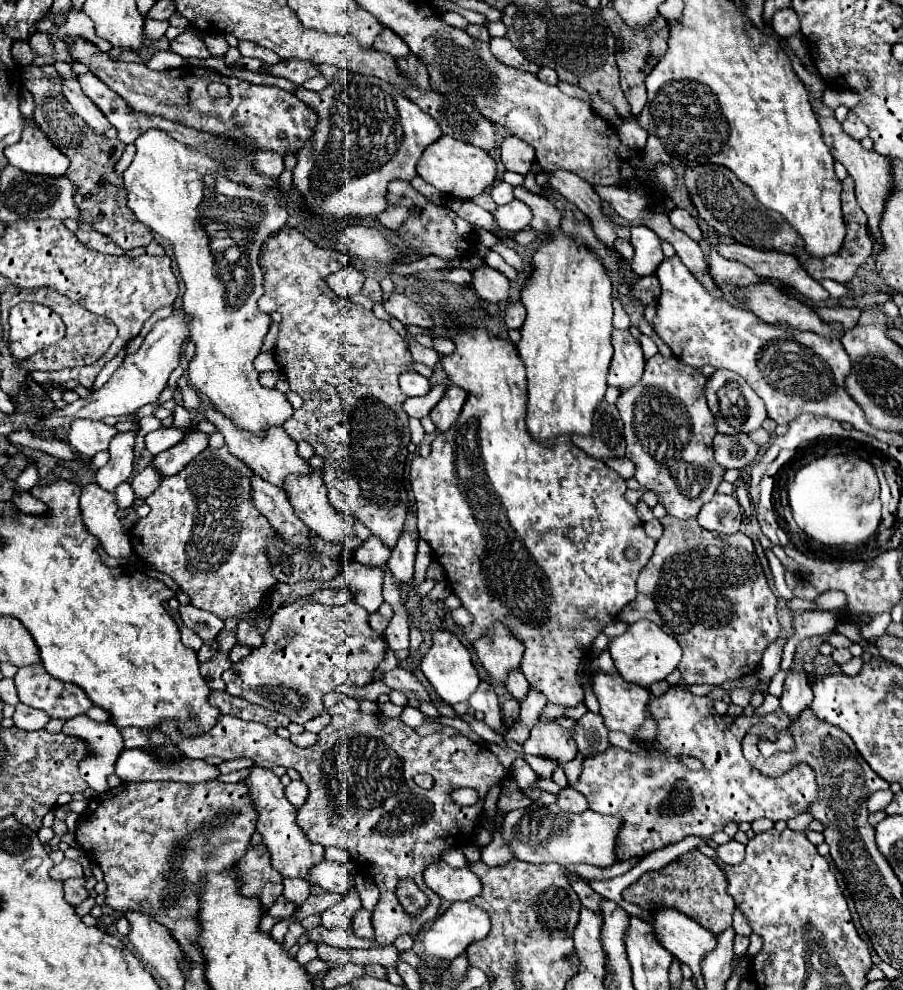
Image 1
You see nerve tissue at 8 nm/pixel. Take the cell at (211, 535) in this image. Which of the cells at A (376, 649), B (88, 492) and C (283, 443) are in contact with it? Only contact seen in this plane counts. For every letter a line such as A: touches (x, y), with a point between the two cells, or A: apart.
A: touches (268, 625)
B: touches (131, 544)
C: touches (238, 458)

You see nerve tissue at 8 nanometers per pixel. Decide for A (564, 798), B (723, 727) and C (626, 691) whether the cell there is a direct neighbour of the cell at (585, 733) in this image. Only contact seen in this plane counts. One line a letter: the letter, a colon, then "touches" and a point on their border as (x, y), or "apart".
A: apart
B: touches (598, 753)
C: touches (603, 721)

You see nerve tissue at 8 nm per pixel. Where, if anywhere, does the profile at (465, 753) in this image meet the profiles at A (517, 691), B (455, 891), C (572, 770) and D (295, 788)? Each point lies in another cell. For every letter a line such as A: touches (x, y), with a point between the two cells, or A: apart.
A: apart
B: touches (426, 868)
C: apart
D: touches (307, 792)

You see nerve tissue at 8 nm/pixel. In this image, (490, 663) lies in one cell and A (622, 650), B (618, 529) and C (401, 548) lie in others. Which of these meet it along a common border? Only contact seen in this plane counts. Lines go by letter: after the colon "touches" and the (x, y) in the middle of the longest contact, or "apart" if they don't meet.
A: apart
B: touches (508, 632)
C: apart

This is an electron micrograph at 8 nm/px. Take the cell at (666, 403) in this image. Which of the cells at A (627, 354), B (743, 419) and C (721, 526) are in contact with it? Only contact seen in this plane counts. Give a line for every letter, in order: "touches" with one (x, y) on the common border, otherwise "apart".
A: touches (639, 382)
B: touches (709, 406)
C: touches (705, 503)

